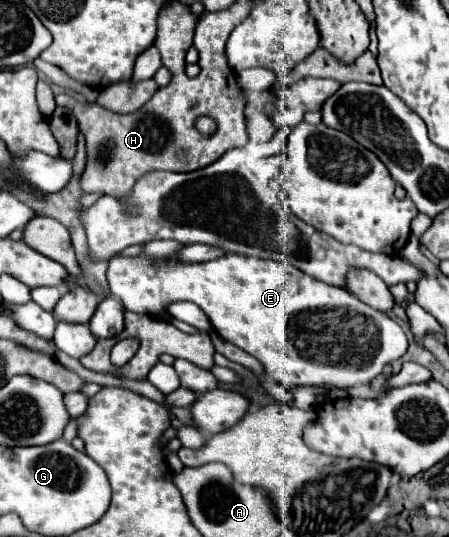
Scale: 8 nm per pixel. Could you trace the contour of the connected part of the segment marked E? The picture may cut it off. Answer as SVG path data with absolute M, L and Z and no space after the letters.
M224 254L210 262L198 264L176 264L168 260L152 260L146 256L136 258L112 258L106 272L110 292L116 296L126 310L140 314L164 314L166 306L176 300L194 302L204 310L212 322L214 332L226 342L252 354L266 372L280 384L334 384L334 386L358 386L370 384L378 374L382 374L384 364L398 360L406 348L408 340L404 330L388 318L384 312L378 312L364 302L360 302L348 290L330 286L322 280L316 280L302 270L274 260L250 258Z

